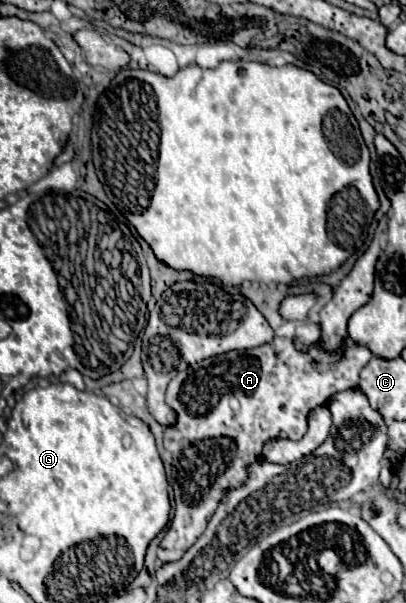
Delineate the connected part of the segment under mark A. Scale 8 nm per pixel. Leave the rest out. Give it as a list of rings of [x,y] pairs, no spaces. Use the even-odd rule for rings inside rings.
[[[275,336],[273,342],[263,346],[219,354],[179,372],[167,388],[167,404],[177,412],[177,424],[169,428],[165,436],[165,448],[173,454],[173,494],[177,506],[171,526],[157,548],[157,558],[161,562],[179,560],[205,532],[205,526],[211,520],[223,492],[239,486],[247,478],[247,466],[259,460],[265,440],[299,440],[307,432],[307,414],[325,404],[335,392],[355,388],[359,384],[361,368],[371,358],[371,350],[355,344],[353,340],[347,340],[345,348],[337,352],[327,352],[321,344],[311,344],[309,350],[297,350],[293,338]],[[183,482],[199,482],[199,490],[191,496],[191,490],[183,488]]]

